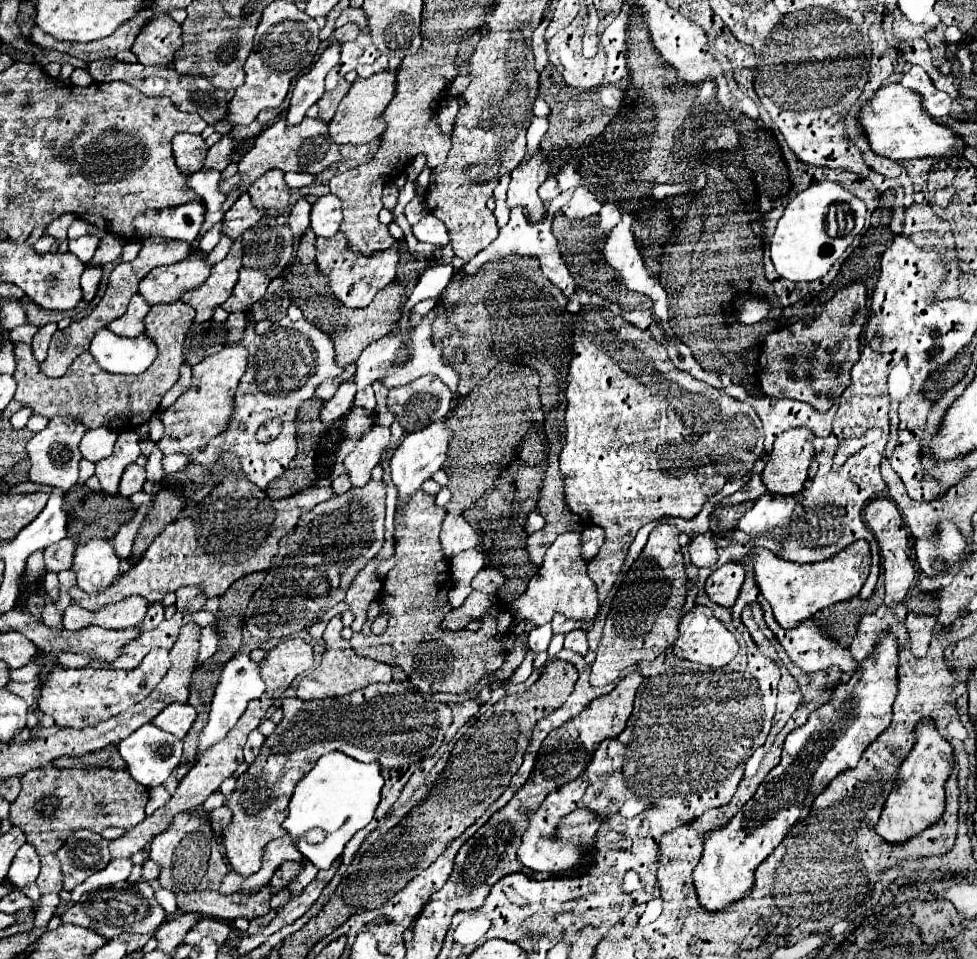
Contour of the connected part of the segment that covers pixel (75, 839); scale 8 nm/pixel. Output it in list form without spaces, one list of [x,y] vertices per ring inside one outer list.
[[[78,829],[70,837],[70,841],[66,841],[66,845],[58,851],[56,857],[62,863],[66,891],[72,891],[86,877],[96,871],[102,871],[112,861],[108,841],[88,829]]]

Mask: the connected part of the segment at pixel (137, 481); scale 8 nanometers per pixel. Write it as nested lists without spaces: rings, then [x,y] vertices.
[[[132,463],[132,465],[128,465],[128,467],[124,469],[124,473],[122,473],[118,493],[120,493],[122,497],[130,497],[130,495],[142,491],[144,481],[146,481],[146,471],[144,471],[144,467]]]

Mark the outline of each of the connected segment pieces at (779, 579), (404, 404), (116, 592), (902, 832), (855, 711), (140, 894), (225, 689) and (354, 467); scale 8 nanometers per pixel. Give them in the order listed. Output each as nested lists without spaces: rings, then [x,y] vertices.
[[[854,541],[846,549],[838,551],[832,559],[818,563],[790,563],[778,559],[774,553],[766,549],[758,549],[754,561],[756,583],[764,595],[764,599],[772,605],[774,619],[780,627],[794,629],[808,617],[812,611],[820,611],[838,601],[848,601],[856,597],[870,573],[870,545],[866,541]]]
[[[424,375],[408,385],[388,391],[388,409],[400,419],[404,431],[418,431],[450,413],[454,393],[436,377]]]
[[[228,473],[226,479],[204,497],[204,501],[194,505],[190,517],[170,523],[152,541],[142,559],[130,571],[118,575],[114,585],[108,585],[102,593],[94,595],[74,587],[70,589],[70,597],[74,597],[76,605],[90,611],[98,611],[104,605],[122,601],[130,595],[140,595],[150,603],[160,603],[166,593],[174,593],[184,585],[200,585],[208,597],[220,597],[240,577],[268,571],[278,553],[280,539],[298,525],[300,515],[332,497],[334,491],[330,487],[310,487],[288,499],[272,501],[240,473]]]
[[[922,721],[916,727],[916,745],[912,753],[906,757],[906,761],[900,765],[900,773],[896,779],[896,789],[886,799],[884,811],[880,815],[880,821],[876,825],[876,833],[886,843],[906,843],[910,837],[922,833],[922,829],[928,829],[934,825],[946,805],[944,785],[954,769],[954,751],[952,745],[934,729],[934,723]]]
[[[892,633],[880,637],[874,651],[858,663],[858,673],[852,673],[846,683],[840,683],[832,691],[830,701],[814,709],[808,721],[786,737],[780,765],[766,775],[750,805],[746,803],[726,827],[706,835],[702,859],[694,869],[694,887],[702,909],[716,913],[750,895],[758,865],[782,843],[798,821],[808,817],[818,793],[836,775],[852,769],[866,747],[890,727],[892,703],[898,695],[896,669],[898,641]]]
[[[136,881],[136,883],[116,883],[110,887],[92,889],[82,895],[80,903],[70,907],[66,913],[60,915],[62,923],[80,925],[86,929],[92,929],[108,939],[118,937],[120,933],[154,933],[158,925],[164,923],[166,913],[158,905],[154,897],[154,889],[148,881]]]
[[[242,653],[242,655],[234,655],[222,669],[220,673],[220,679],[218,679],[218,685],[216,685],[216,695],[212,699],[212,705],[210,705],[210,719],[204,727],[204,731],[200,733],[200,745],[198,745],[198,755],[212,747],[214,743],[218,743],[222,737],[226,737],[226,733],[236,725],[236,721],[240,719],[240,715],[246,711],[246,705],[248,701],[252,699],[258,699],[262,697],[262,693],[266,691],[266,685],[258,673],[258,663],[254,663],[250,659],[248,653]]]
[[[372,427],[356,445],[356,449],[344,459],[346,471],[354,487],[362,487],[370,481],[372,469],[380,463],[384,449],[390,445],[390,427]]]

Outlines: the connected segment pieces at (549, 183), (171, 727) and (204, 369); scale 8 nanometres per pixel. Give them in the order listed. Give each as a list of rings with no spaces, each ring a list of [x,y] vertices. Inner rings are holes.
[[[550,175],[550,177],[540,185],[538,193],[540,193],[540,199],[542,199],[542,201],[552,201],[554,197],[558,197],[558,195],[560,195],[560,187],[558,187],[556,177]]]
[[[172,703],[152,723],[168,733],[174,733],[178,739],[184,739],[194,719],[196,719],[196,711],[192,705]]]
[[[226,345],[222,351],[208,355],[202,363],[192,367],[194,373],[192,387],[184,395],[180,395],[160,417],[164,423],[164,435],[158,441],[158,447],[162,449],[164,455],[178,451],[184,455],[192,455],[194,451],[202,451],[212,437],[228,429],[230,419],[234,415],[236,387],[246,371],[246,357],[248,357],[246,347]]]

